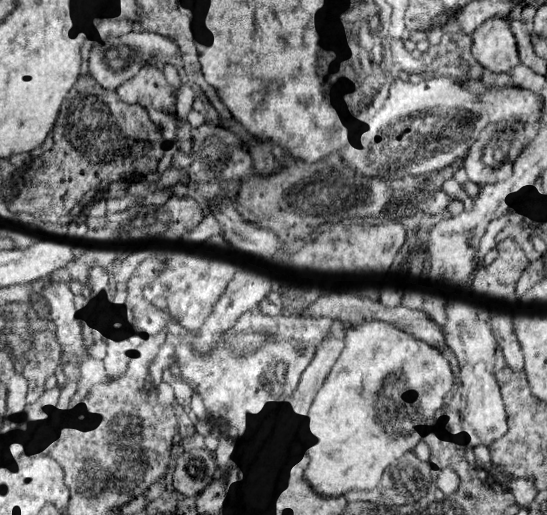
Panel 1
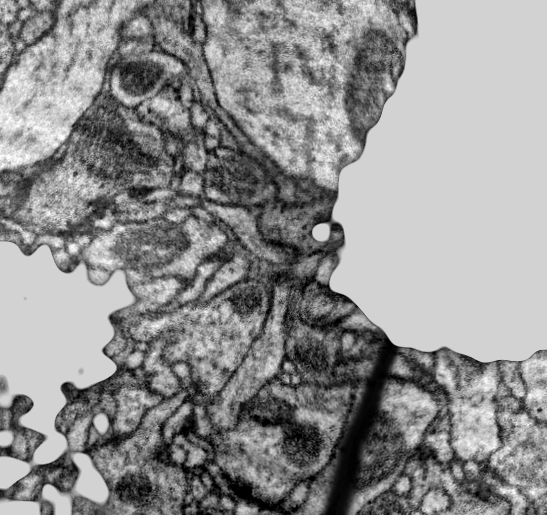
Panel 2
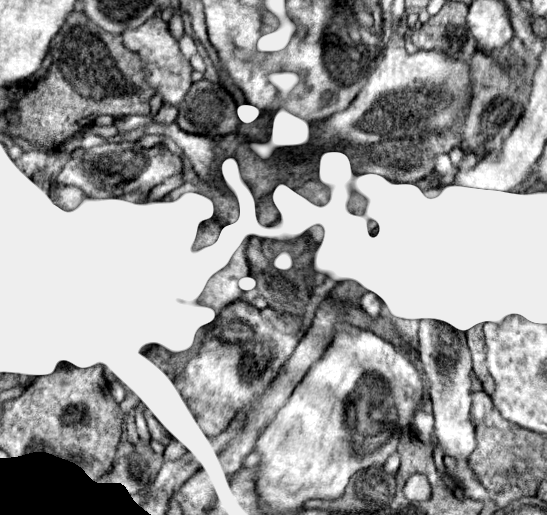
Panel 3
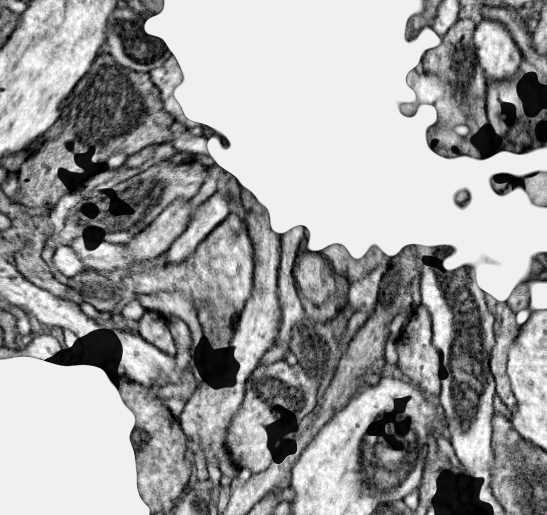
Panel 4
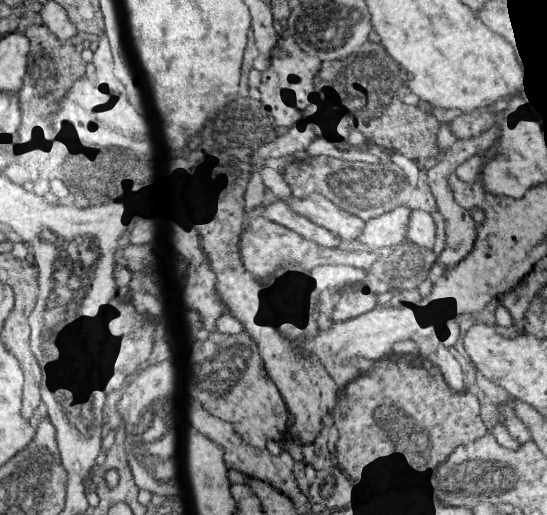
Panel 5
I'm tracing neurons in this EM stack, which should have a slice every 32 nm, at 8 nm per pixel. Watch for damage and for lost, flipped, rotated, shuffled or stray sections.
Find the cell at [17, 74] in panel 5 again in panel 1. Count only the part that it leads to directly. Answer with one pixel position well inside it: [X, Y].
[493, 44]

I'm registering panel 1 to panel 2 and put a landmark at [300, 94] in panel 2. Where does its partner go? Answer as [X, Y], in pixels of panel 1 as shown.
[274, 60]

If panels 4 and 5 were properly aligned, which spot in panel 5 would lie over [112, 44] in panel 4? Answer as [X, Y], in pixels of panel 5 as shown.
[361, 31]

